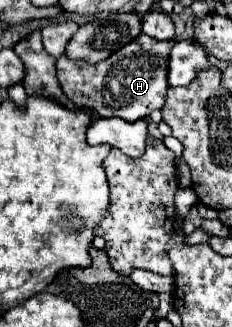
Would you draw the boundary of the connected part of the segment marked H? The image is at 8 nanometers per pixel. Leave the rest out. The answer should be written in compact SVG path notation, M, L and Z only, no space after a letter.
M139 36L133 44L111 54L111 58L89 64L83 60L71 60L67 56L57 58L57 78L63 94L75 102L79 108L97 112L101 118L121 118L127 122L141 120L153 110L161 110L167 94L167 54L173 42L151 40L149 36Z

